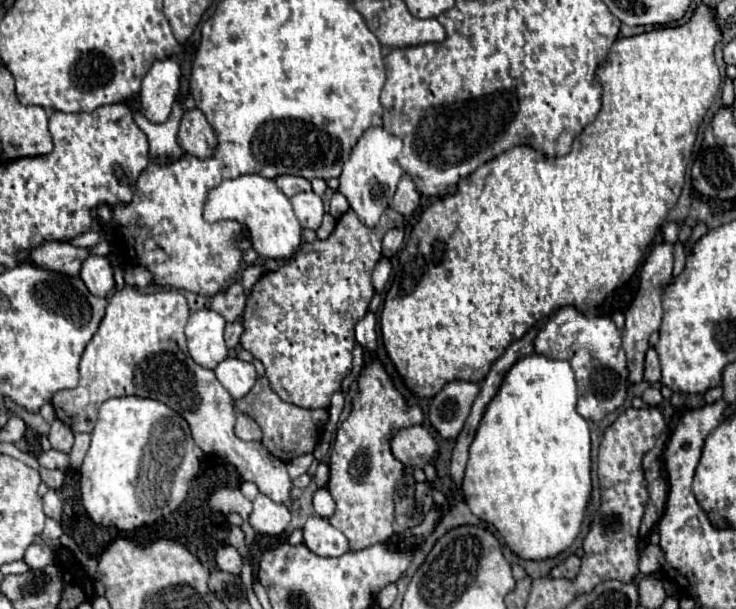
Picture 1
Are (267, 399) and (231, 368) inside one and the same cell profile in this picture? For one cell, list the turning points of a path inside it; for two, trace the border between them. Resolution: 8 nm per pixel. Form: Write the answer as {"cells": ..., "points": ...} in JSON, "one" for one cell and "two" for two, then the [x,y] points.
{"cells":"two","points":[[234,400],[242,400],[253,389],[253,386],[256,384],[259,375]]}

